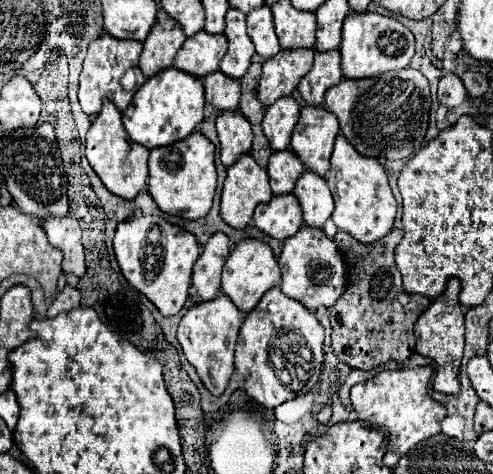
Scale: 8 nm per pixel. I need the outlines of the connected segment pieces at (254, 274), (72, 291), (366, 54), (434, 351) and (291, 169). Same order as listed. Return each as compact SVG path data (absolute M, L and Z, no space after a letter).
M244 238L242 242L238 242L234 246L234 250L230 252L230 256L224 264L224 270L222 270L222 292L226 296L230 296L230 300L242 312L250 312L258 304L260 296L278 284L280 284L280 268L278 268L272 248L264 240Z
M66 286L66 288L56 296L56 300L52 302L52 306L48 308L46 316L48 316L48 318L54 318L54 316L58 316L60 312L70 312L70 310L74 310L74 308L78 308L78 306L80 306L80 292L78 292L76 288L72 288L72 286Z
M350 12L344 20L342 28L342 44L340 44L340 54L342 54L342 74L352 80L360 78L372 78L380 76L390 70L402 70L410 64L414 56L414 34L410 28L406 28L398 18L394 16L382 16L378 12Z
M450 278L448 288L442 294L442 298L434 300L430 304L430 308L414 324L416 352L432 358L438 364L436 378L434 378L434 390L448 394L448 396L460 394L458 372L460 372L460 360L462 360L462 352L464 352L464 312L458 304L458 292L460 292L460 280Z
M280 150L270 156L268 176L274 194L288 194L294 190L298 176L304 172L302 160L292 150Z

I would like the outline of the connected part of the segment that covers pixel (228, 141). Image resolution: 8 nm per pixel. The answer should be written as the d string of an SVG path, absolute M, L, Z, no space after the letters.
M224 110L216 118L216 130L220 138L220 160L230 166L240 154L252 146L252 128L240 110Z

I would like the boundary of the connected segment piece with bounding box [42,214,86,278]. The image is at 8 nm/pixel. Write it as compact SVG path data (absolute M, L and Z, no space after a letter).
M72 214L64 218L46 218L42 222L42 228L50 240L52 246L64 252L64 262L62 270L64 274L74 274L74 276L84 276L86 274L86 264L84 264L84 250L82 250L82 232Z

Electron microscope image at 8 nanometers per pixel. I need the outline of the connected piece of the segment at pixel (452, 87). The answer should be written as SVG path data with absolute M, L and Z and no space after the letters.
M456 74L442 76L438 84L438 102L446 108L456 108L464 102L464 98L466 98L466 88L462 80Z

